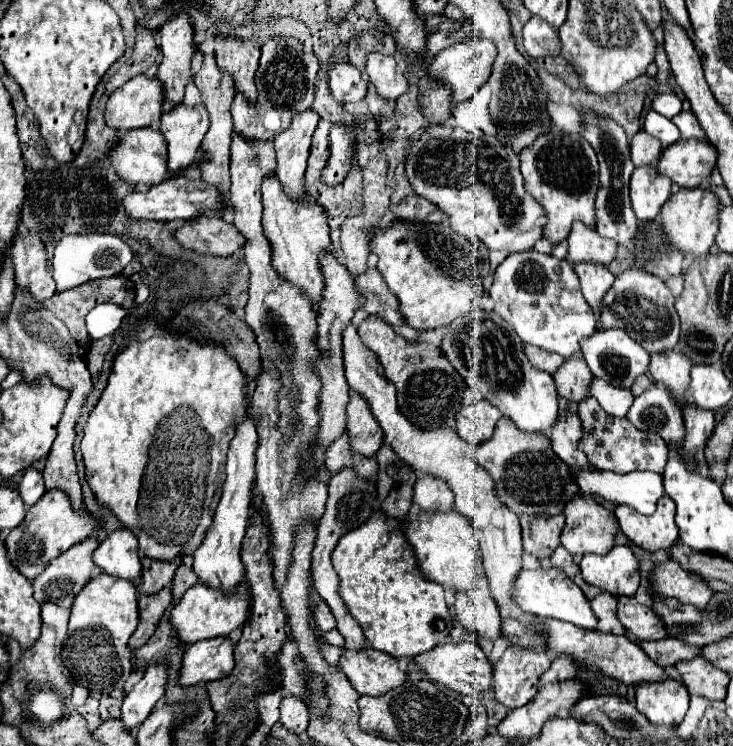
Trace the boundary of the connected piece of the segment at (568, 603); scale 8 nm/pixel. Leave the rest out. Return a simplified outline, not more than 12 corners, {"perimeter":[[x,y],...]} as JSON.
{"perimeter":[[556,568],[526,570],[512,598],[524,612],[596,630],[582,590]]}

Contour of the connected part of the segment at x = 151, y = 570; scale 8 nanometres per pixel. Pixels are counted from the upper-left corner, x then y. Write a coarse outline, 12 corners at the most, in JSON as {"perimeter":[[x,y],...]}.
{"perimeter":[[142,560],[140,594],[168,586],[182,560]]}

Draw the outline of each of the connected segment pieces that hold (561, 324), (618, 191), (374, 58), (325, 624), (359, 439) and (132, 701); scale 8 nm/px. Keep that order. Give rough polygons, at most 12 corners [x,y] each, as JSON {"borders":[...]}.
{"borders":[[[506,256],[488,296],[524,344],[582,356],[596,316],[574,268]],[[582,108],[600,164],[596,230],[632,248],[638,220],[624,128]],[[378,52],[366,60],[364,74],[382,98],[396,100],[408,90],[396,72],[396,58]],[[316,604],[312,618],[320,630],[336,628],[330,608]],[[350,396],[346,430],[352,450],[374,456],[384,432],[368,402]],[[166,662],[148,664],[122,702],[122,722],[134,730],[164,698]]]}

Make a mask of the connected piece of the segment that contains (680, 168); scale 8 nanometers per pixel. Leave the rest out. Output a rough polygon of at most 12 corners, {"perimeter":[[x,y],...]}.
{"perimeter":[[708,140],[668,146],[660,174],[696,188],[716,166]]}

